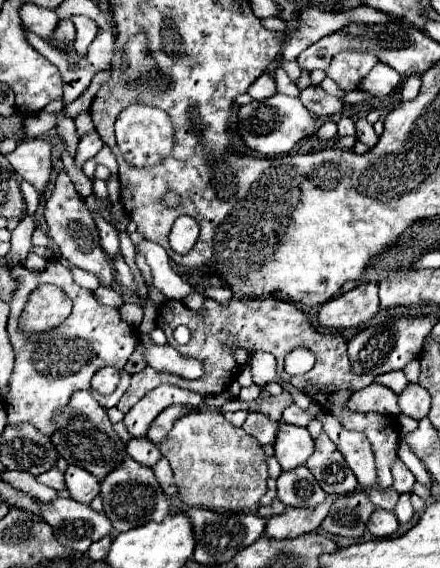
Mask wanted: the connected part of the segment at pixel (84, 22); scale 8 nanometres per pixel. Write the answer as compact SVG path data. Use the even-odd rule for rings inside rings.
M71 16L69 20L75 24L75 30L77 30L77 36L73 42L75 52L77 52L77 56L87 56L89 44L93 42L93 38L97 34L97 26L87 16Z

